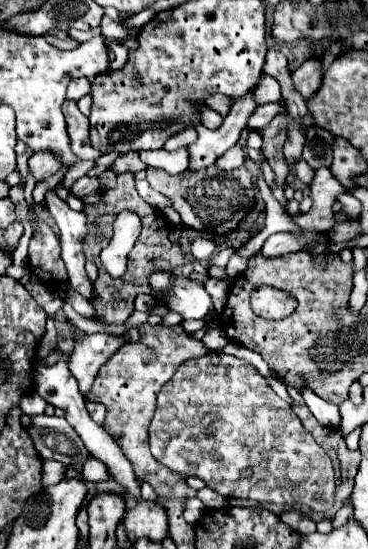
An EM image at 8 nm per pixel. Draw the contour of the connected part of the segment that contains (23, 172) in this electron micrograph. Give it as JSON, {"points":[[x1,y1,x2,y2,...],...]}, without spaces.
{"points":[[27,147,23,154,17,155,17,169,20,173,21,184,25,186,26,177,28,174,28,160,33,155,33,150]]}

